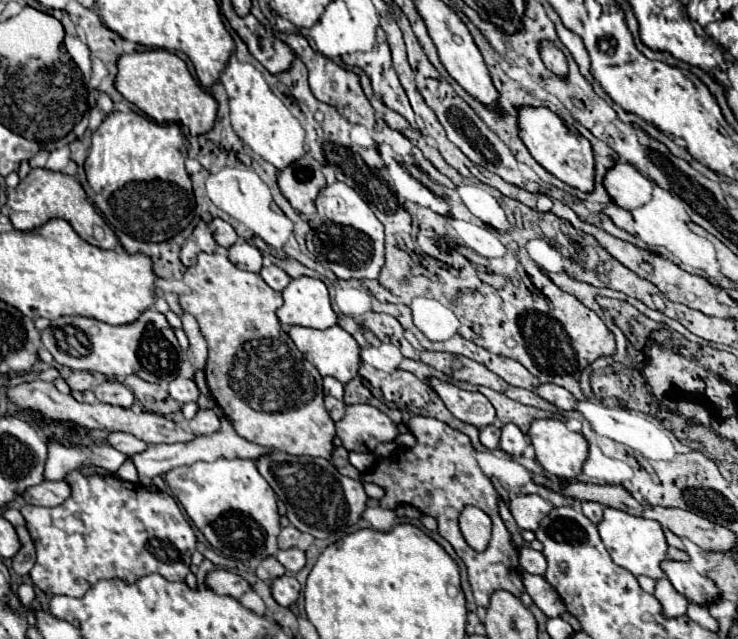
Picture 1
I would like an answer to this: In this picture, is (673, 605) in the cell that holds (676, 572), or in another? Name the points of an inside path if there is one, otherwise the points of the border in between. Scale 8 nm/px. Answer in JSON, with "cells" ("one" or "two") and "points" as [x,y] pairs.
{"cells":"two","points":[[665,576],[670,580],[674,589],[684,595],[689,602]]}

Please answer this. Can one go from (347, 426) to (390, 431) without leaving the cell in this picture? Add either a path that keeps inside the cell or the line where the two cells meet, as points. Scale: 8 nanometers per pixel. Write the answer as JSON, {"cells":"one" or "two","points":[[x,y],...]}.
{"cells":"one","points":[[368,427]]}

